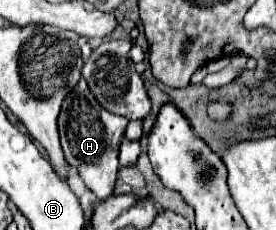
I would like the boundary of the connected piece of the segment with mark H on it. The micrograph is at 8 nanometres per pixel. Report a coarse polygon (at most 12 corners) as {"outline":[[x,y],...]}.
{"outline":[[86,80],[58,116],[66,162],[106,200],[128,120],[104,110]]}

